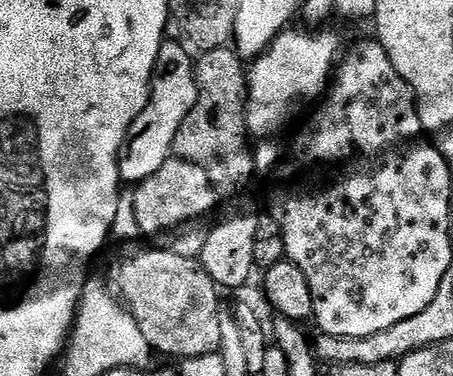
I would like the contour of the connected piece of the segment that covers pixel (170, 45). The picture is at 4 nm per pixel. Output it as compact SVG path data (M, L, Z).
M168 38L158 50L148 105L142 114L134 118L128 136L120 147L120 178L125 185L141 184L150 178L150 174L158 174L158 170L162 170L162 166L173 155L174 138L198 98L196 60L184 46L181 41Z

